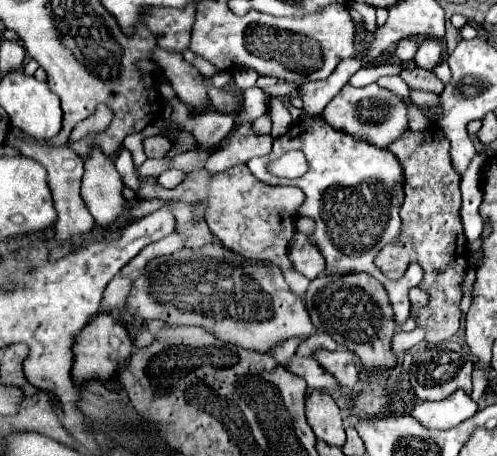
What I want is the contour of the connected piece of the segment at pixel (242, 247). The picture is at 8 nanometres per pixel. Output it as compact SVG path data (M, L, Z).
M237 165L217 175L209 175L207 169L193 171L175 189L161 187L156 183L156 177L144 177L141 178L141 186L136 194L141 199L205 201L205 221L215 239L221 241L227 249L247 259L277 265L283 271L291 269L287 259L287 247L295 233L297 209L305 199L305 195L297 187L271 187L259 181L247 165Z

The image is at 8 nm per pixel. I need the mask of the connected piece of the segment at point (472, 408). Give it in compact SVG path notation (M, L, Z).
M457 389L443 401L417 403L411 415L431 429L449 429L477 413L479 405L463 389Z

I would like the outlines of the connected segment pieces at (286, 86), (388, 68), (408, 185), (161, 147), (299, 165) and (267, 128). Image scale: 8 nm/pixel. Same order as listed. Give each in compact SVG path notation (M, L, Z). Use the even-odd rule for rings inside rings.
M279 81L277 85L273 85L273 87L267 87L267 89L263 89L269 97L275 97L275 95L293 95L295 91L297 91L297 83L283 83L283 81Z
M410 61L408 63L394 63L378 66L363 66L360 68L349 80L349 83L354 87L363 87L374 83L382 76L387 75L399 75L402 69L415 69L417 64L415 61Z
M431 127L421 133L405 131L405 137L399 137L389 151L399 159L403 167L403 189L405 189L405 203L401 207L403 219L403 235L397 243L387 245L375 257L375 265L379 271L389 279L401 279L407 271L411 261L419 263L425 271L421 281L421 289L425 289L431 297L429 305L419 311L417 323L427 327L425 341L441 343L455 335L459 329L459 301L461 301L461 281L466 275L469 251L465 256L465 235L459 217L461 209L461 191L459 181L451 157L449 157L449 141L445 135Z
M155 135L155 137L147 137L143 145L145 145L147 157L165 157L171 151L173 141L165 135Z
M289 151L281 159L277 159L268 165L269 171L278 177L298 178L305 173L307 161L301 151Z
M266 113L261 117L257 118L253 124L253 130L257 134L270 134L272 123L269 115Z

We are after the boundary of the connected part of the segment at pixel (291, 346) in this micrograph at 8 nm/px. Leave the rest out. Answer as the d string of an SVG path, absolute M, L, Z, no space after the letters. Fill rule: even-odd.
M287 339L287 341L279 343L275 349L269 349L269 355L275 357L277 363L285 365L285 363L289 361L289 357L295 355L295 351L297 351L297 347L299 347L301 341L303 341L303 339Z

